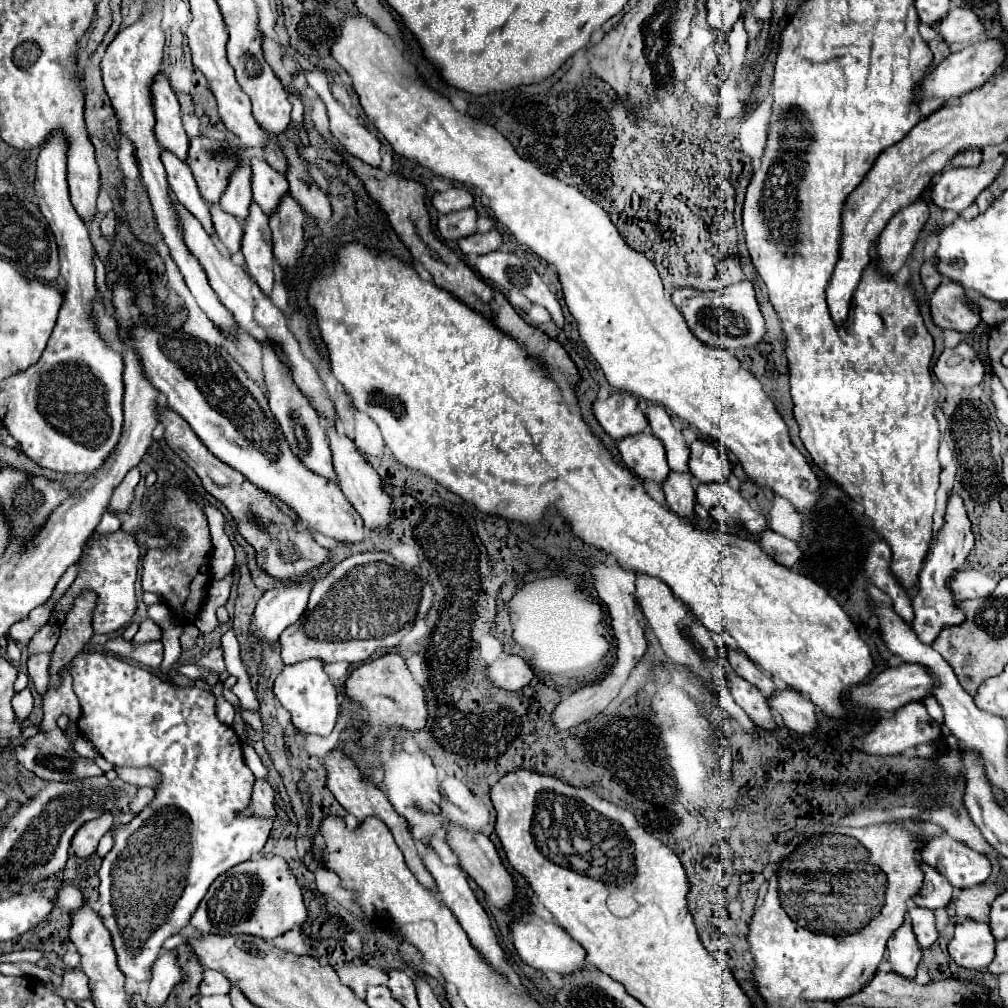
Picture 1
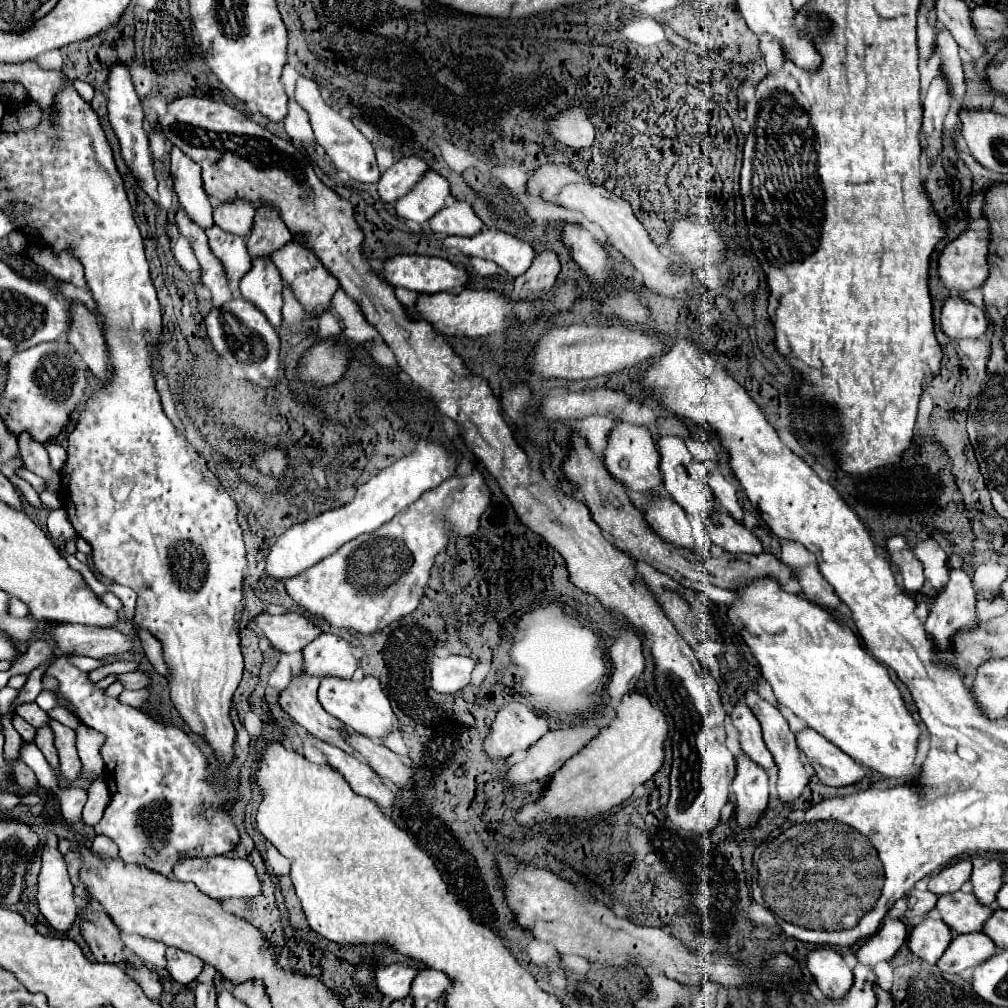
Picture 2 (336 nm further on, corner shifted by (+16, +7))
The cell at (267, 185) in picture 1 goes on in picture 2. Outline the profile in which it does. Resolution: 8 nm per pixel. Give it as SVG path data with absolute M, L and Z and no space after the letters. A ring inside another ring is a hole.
M262 203L256 209L252 231L248 235L248 243L246 243L248 253L252 257L270 255L290 239L292 239L292 233L286 229L284 221L280 219L280 213L276 213L276 209Z

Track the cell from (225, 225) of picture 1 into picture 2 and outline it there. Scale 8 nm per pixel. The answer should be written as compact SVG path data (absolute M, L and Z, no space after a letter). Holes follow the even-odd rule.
M218 225L206 229L212 253L224 263L230 281L240 281L250 269L250 255L246 249L246 239L232 233L224 233Z

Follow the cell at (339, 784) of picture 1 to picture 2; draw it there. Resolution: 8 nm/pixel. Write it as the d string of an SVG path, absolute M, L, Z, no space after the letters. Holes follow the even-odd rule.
M294 677L286 691L280 695L280 707L290 715L290 719L306 729L308 735L330 743L344 753L356 755L354 749L348 745L348 731L346 725L336 721L330 713L326 713L318 701L318 687L320 679L316 677Z

